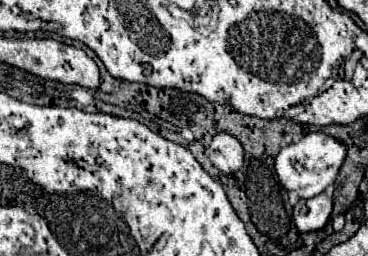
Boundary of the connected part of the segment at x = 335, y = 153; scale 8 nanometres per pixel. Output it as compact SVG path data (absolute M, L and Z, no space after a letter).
M311 132L305 134L299 142L285 146L285 150L277 154L275 170L283 188L297 190L301 198L313 198L335 182L345 156L347 156L347 146L343 142L323 132Z

